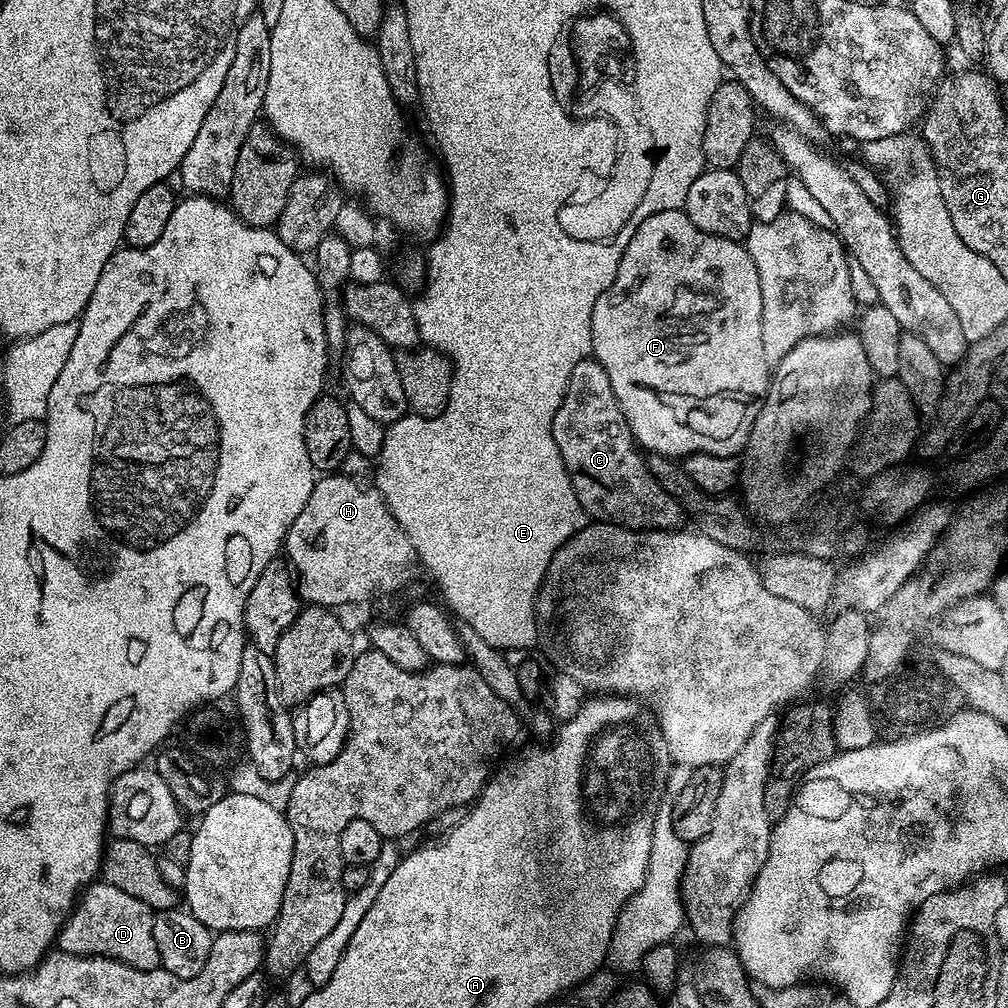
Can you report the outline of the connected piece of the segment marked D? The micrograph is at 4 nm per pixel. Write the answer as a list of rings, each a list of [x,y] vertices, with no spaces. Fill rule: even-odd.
[[[93,882],[85,887],[76,907],[60,927],[59,951],[75,956],[105,956],[149,972],[160,967],[158,946],[154,946],[153,915],[153,909],[138,902],[138,898],[130,898],[130,894],[109,884]]]

